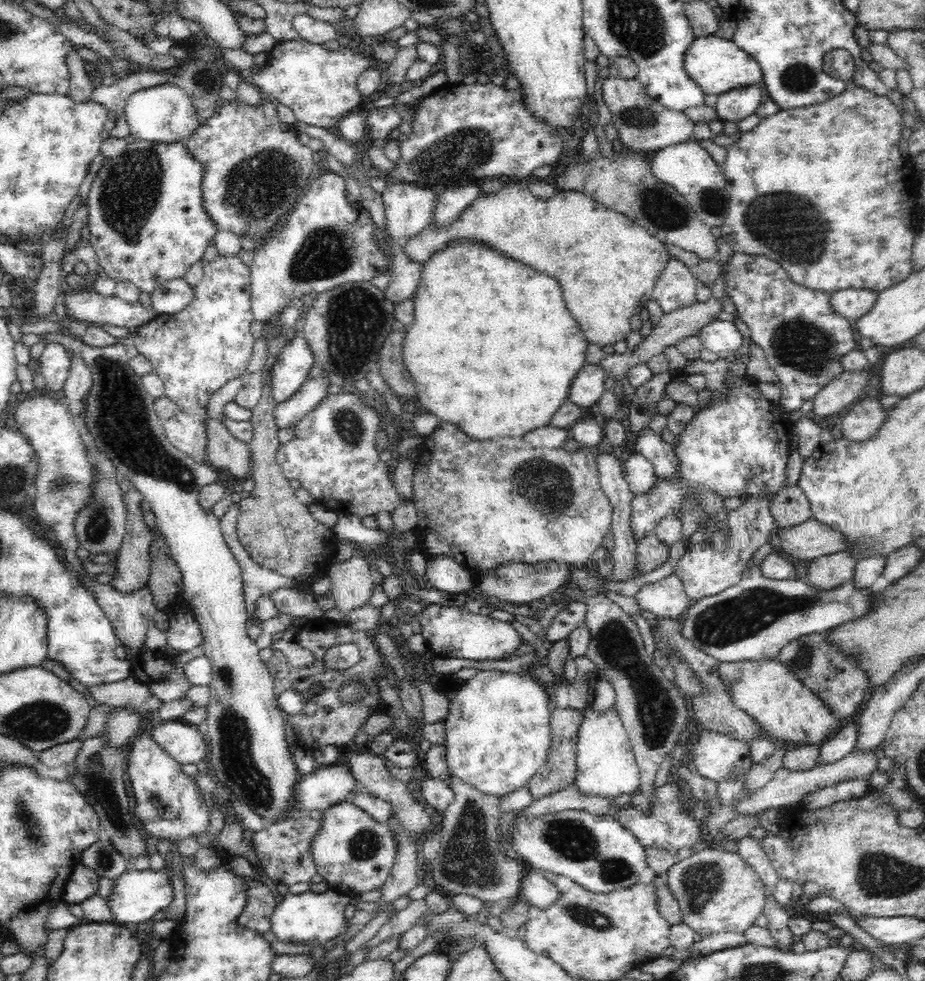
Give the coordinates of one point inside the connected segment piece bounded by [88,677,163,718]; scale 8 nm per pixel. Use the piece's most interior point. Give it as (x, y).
(129, 692)

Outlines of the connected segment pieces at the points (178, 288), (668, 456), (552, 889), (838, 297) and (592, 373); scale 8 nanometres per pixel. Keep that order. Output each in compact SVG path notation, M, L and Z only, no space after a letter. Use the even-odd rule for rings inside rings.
M184 277L166 281L160 284L151 296L151 304L157 315L176 314L184 310L194 298L195 289L187 283Z
M644 427L641 433L637 436L638 453L642 453L652 465L654 465L655 473L662 479L671 479L676 472L677 456L675 448L662 437L651 430L649 427Z
M528 866L522 876L521 893L524 900L536 908L548 908L560 896L555 884L548 882L538 869Z
M846 288L831 292L831 309L848 320L868 314L877 299L877 292L860 288Z
M585 363L572 380L567 400L586 409L592 407L605 391L606 375L599 363Z

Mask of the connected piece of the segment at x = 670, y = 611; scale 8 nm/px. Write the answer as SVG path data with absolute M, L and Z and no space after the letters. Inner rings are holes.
M672 573L654 583L645 584L635 598L640 608L660 619L680 621L691 607L680 577Z

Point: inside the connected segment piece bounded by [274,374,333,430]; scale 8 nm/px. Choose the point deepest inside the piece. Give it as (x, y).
(309, 395)

